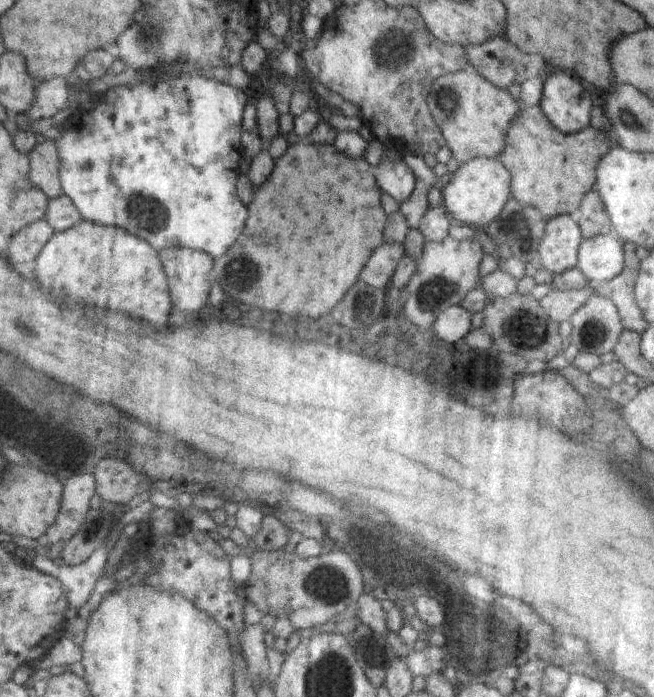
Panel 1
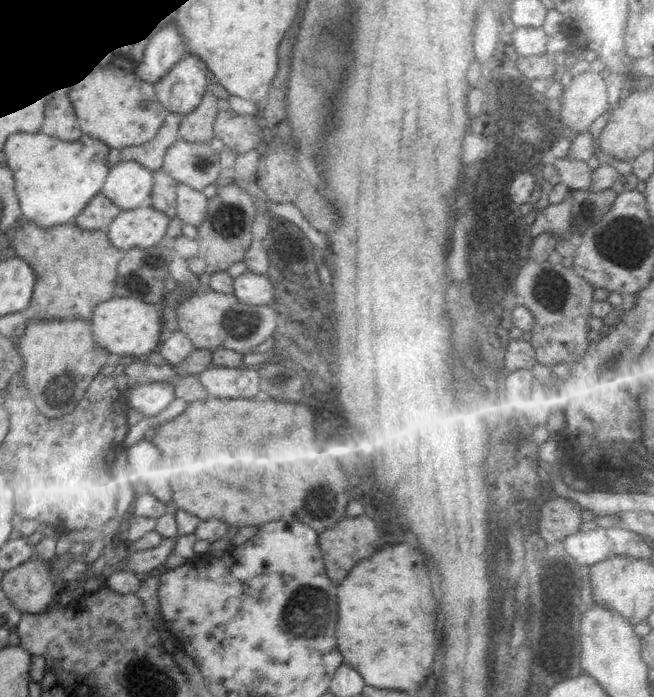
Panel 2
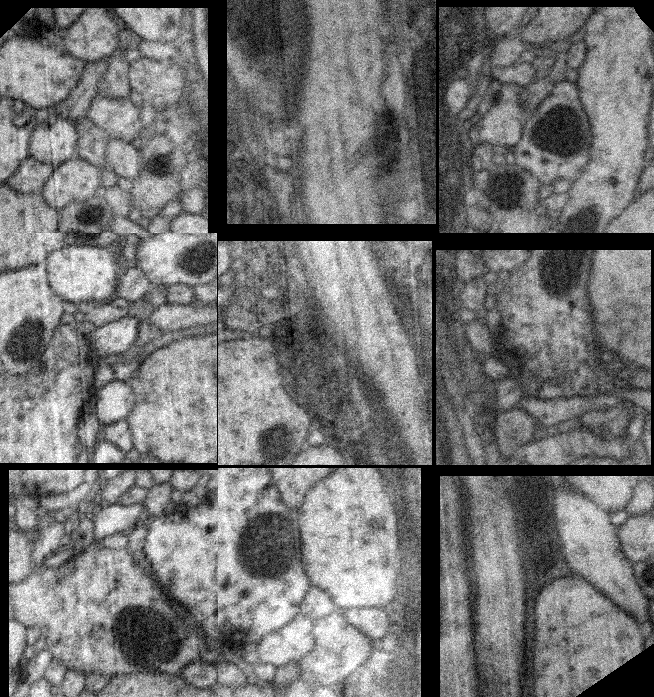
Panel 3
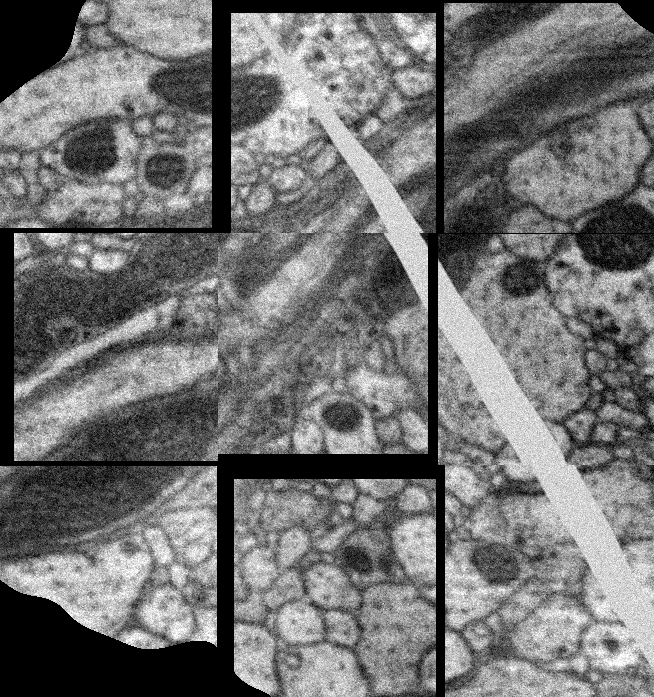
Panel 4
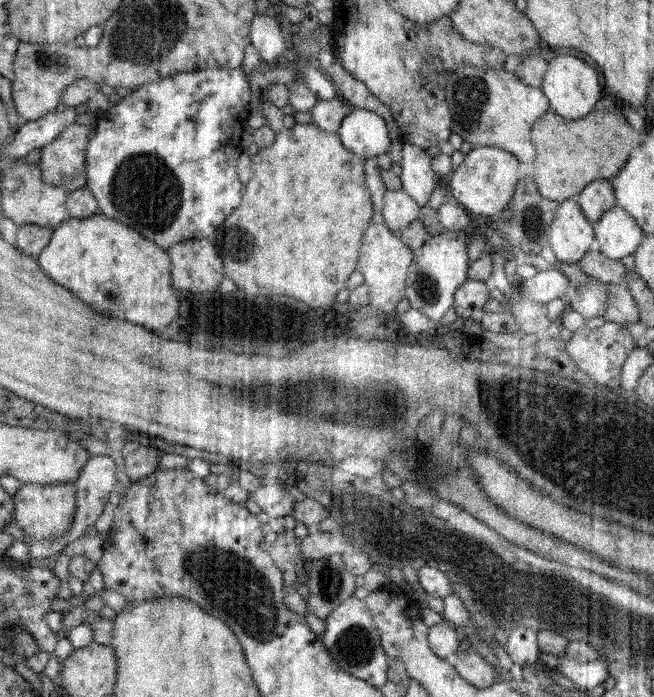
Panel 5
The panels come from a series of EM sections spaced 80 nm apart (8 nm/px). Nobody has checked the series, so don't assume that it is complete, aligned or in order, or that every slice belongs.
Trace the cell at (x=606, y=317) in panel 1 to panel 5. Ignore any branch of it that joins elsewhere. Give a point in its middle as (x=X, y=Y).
(x=590, y=301)

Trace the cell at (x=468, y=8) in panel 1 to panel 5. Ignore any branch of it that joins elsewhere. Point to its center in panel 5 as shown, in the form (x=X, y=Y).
(x=488, y=15)

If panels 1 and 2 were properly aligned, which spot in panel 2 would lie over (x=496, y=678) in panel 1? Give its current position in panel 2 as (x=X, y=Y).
(x=552, y=94)

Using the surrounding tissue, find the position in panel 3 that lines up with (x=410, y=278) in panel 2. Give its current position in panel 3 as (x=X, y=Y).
(x=364, y=182)

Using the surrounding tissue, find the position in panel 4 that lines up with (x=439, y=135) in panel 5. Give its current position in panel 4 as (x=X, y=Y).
(x=475, y=520)

